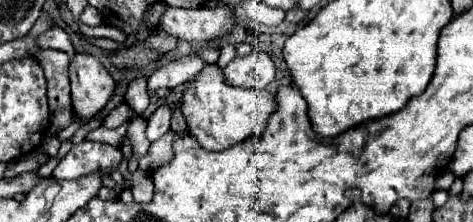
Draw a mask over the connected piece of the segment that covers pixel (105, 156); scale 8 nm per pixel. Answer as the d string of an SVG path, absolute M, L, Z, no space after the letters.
M85 140L83 144L73 146L69 150L69 153L59 161L52 176L62 180L77 179L97 170L115 172L119 168L119 162L121 162L119 148Z

